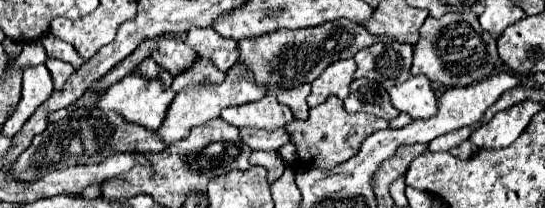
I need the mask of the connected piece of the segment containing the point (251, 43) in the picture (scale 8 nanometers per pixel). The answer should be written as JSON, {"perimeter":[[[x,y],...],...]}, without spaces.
{"perimeter":[[[337,19],[337,21],[323,23],[319,27],[309,27],[299,31],[279,29],[263,37],[243,39],[239,41],[237,63],[243,63],[243,67],[253,73],[257,85],[265,85],[269,87],[271,93],[277,93],[283,89],[293,89],[303,83],[315,81],[327,65],[339,59],[349,59],[359,49],[365,49],[379,41],[391,41],[391,39],[375,37],[363,25],[355,25],[353,21],[347,19]]]}

